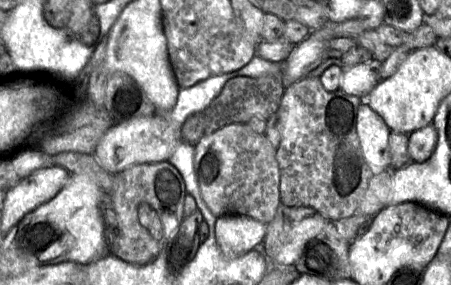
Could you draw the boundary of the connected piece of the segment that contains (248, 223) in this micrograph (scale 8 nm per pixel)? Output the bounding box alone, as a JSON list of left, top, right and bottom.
[216,215,266,258]

